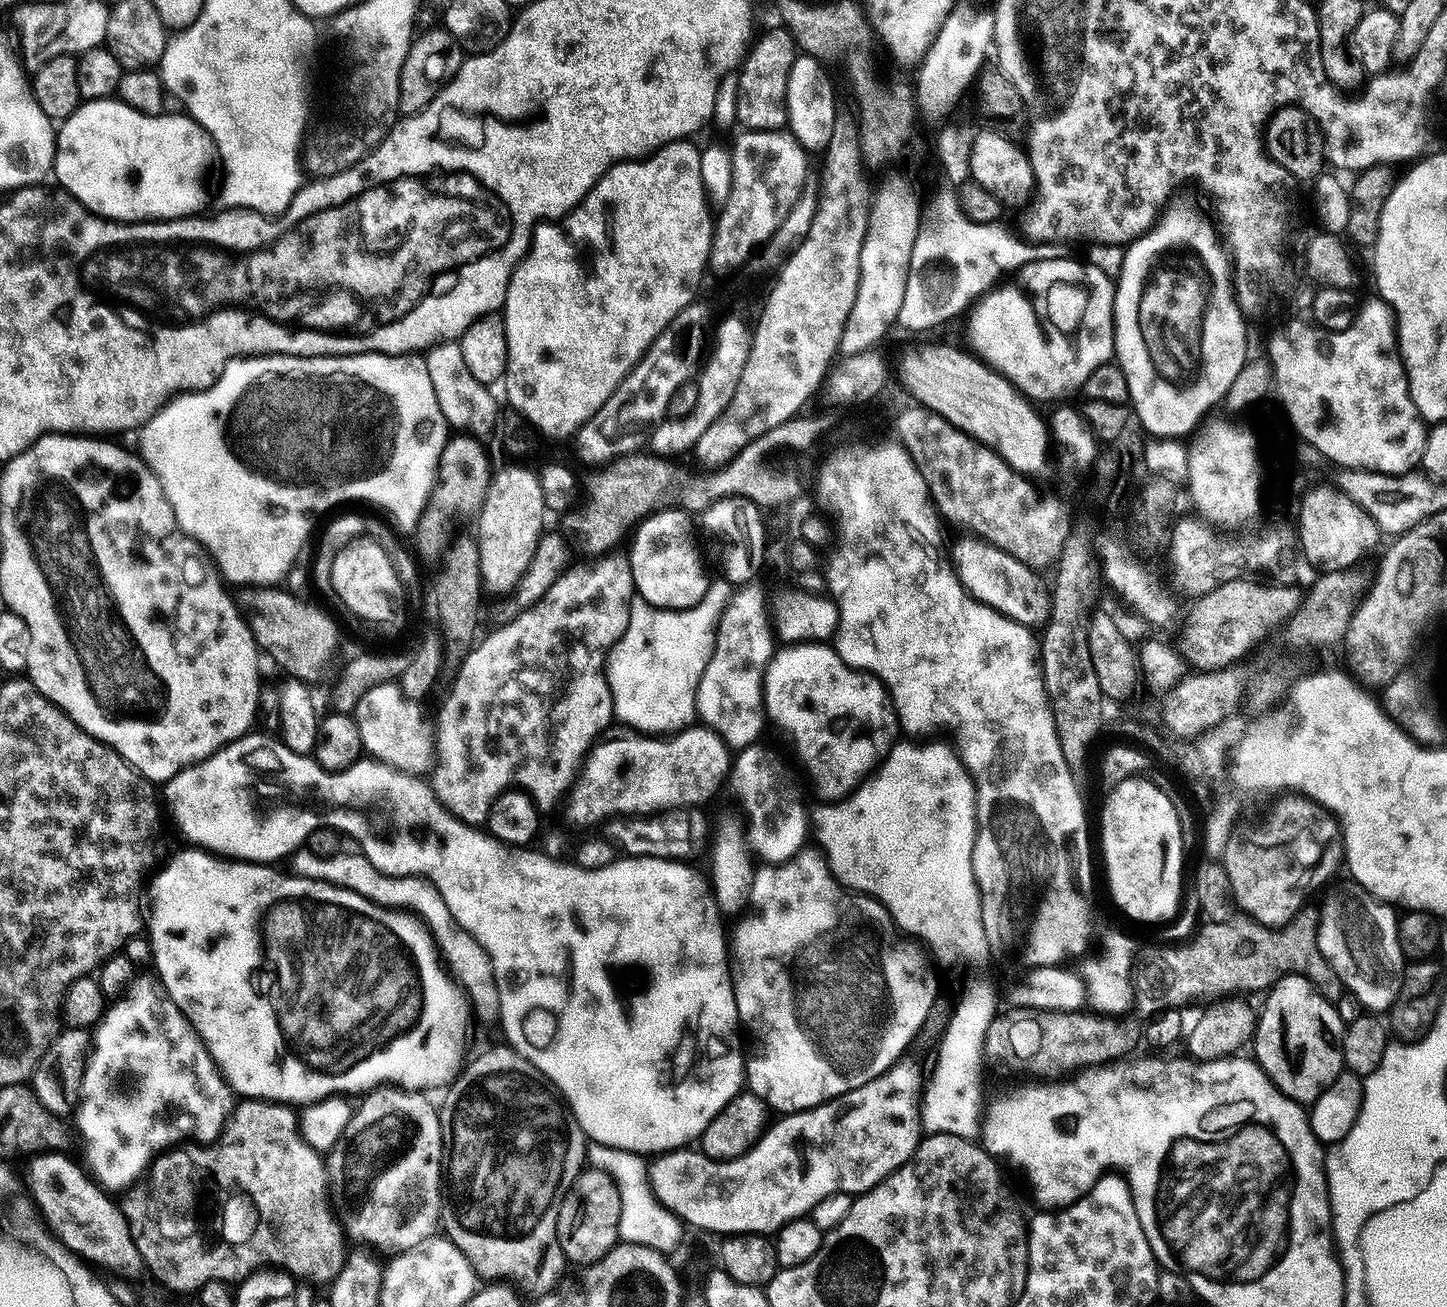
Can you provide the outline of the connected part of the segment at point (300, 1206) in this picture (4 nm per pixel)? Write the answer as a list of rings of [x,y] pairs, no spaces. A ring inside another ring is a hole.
[[[245,1099],[233,1111],[223,1142],[157,1155],[154,1160],[156,1184],[151,1193],[158,1197],[159,1205],[166,1204],[167,1209],[172,1210],[172,1204],[186,1202],[186,1192],[198,1191],[201,1180],[208,1182],[208,1168],[212,1168],[212,1172],[226,1176],[228,1184],[238,1182],[252,1192],[264,1218],[270,1214],[270,1226],[266,1224],[258,1232],[258,1248],[266,1248],[268,1266],[285,1269],[296,1278],[313,1276],[320,1284],[330,1284],[346,1264],[346,1234],[329,1207],[320,1210],[320,1202],[325,1199],[320,1194],[320,1165],[325,1157],[304,1140],[299,1115],[292,1108],[284,1112],[287,1106]],[[193,1177],[198,1177],[195,1184],[188,1184],[188,1178]]]

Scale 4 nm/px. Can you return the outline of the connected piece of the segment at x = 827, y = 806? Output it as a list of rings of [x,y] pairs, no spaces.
[[[897,742],[892,745],[888,755],[872,773],[871,777],[864,781],[855,792],[851,792],[842,800],[824,802],[820,809],[813,811],[810,816],[814,825],[814,836],[820,839],[822,855],[828,861],[828,868],[832,871],[832,877],[845,888],[865,896],[872,896],[892,915],[892,921],[900,929],[905,937],[919,942],[927,951],[932,951],[931,959],[945,960],[948,964],[956,964],[959,960],[984,960],[990,956],[990,949],[986,942],[986,930],[982,924],[982,906],[980,905],[980,885],[976,883],[974,866],[974,848],[978,833],[978,803],[976,782],[963,759],[958,755],[957,749],[948,744],[924,744],[928,742]]]

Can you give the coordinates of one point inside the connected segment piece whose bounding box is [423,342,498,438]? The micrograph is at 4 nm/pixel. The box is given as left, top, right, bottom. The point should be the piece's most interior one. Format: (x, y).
(468, 408)

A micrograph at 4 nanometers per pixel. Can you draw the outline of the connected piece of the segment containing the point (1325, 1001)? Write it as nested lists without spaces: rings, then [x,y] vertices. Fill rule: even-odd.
[[[1305,976],[1281,980],[1264,998],[1264,1009],[1259,1009],[1254,1035],[1255,1063],[1286,1098],[1310,1106],[1345,1071],[1342,1042],[1346,1022],[1335,1003]]]

